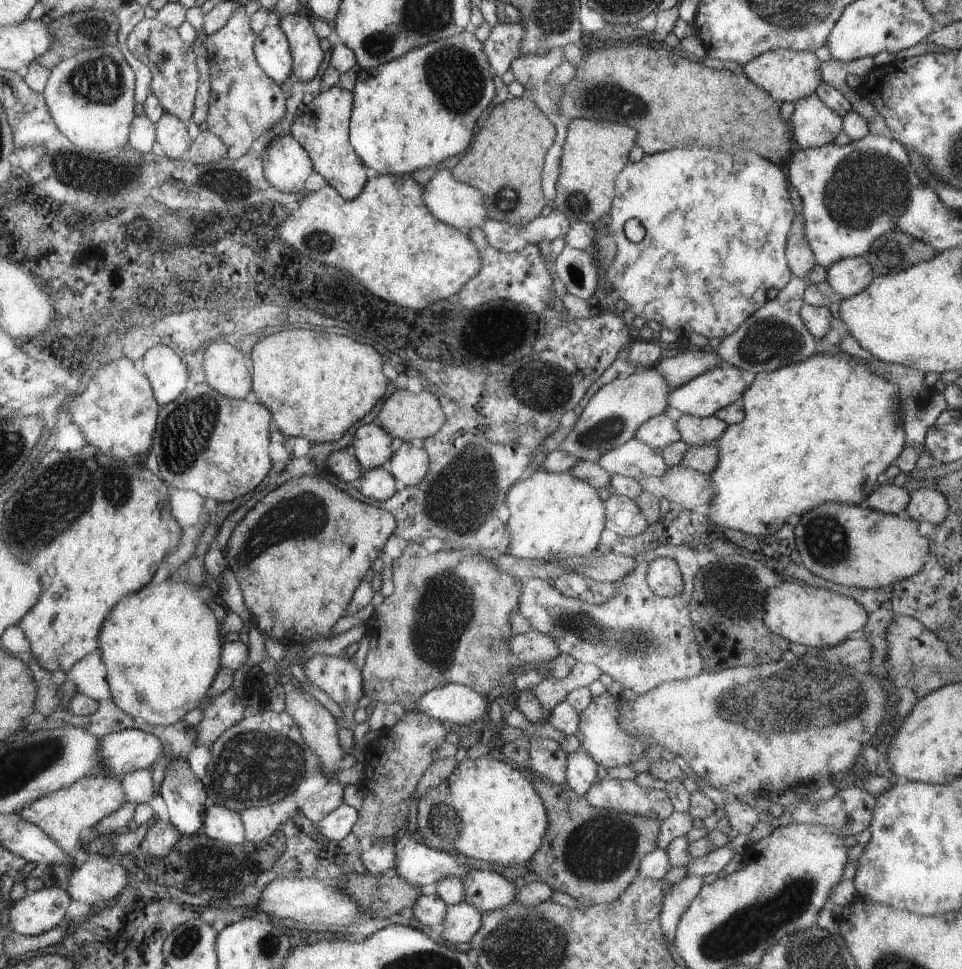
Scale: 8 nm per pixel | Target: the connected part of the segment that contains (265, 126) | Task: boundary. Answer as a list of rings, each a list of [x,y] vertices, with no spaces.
[[[244,5],[232,14],[220,31],[207,36],[204,50],[207,52],[211,76],[211,94],[206,124],[208,131],[218,136],[228,148],[227,158],[245,157],[259,136],[268,132],[280,118],[286,115],[286,96],[256,61],[253,49],[257,35],[251,30],[251,17]]]

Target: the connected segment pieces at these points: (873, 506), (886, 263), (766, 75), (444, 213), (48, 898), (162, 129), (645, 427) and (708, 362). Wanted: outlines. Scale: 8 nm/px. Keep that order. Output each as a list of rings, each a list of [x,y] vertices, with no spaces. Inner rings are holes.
[[[881,480],[880,488],[868,496],[868,508],[882,514],[896,514],[905,510],[911,497],[902,486],[894,486],[891,482]]]
[[[890,230],[872,242],[872,248],[863,258],[874,275],[882,275],[896,274],[914,264],[927,262],[936,254],[938,252],[932,246],[915,240],[910,234]]]
[[[786,48],[768,51],[748,62],[744,68],[745,76],[759,88],[766,90],[776,102],[797,102],[814,94],[823,82],[820,76],[820,60],[814,53]]]
[[[445,169],[439,170],[435,176],[424,186],[422,198],[425,205],[429,208],[437,219],[458,230],[466,230],[467,232],[475,227],[481,228],[488,219],[488,211],[485,205],[485,196],[482,191],[468,184],[458,182],[453,177],[452,171]]]
[[[58,887],[28,892],[14,902],[8,928],[20,935],[42,935],[59,926],[71,902],[67,890]]]
[[[165,113],[164,117],[155,123],[156,145],[161,149],[161,154],[167,158],[180,160],[184,153],[190,149],[193,139],[190,138],[184,122],[176,116]]]
[[[664,413],[644,422],[644,424],[636,430],[634,439],[644,442],[646,446],[652,449],[664,449],[674,442],[681,441],[680,432],[678,428],[676,428],[676,421]]]
[[[692,350],[692,352],[678,354],[674,358],[660,360],[656,368],[664,374],[664,378],[672,390],[684,386],[690,380],[712,370],[714,366],[718,367],[718,364],[720,364],[720,358],[714,352]]]

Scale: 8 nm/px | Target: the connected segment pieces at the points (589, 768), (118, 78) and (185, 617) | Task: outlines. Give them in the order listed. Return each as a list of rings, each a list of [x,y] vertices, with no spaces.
[[[583,749],[572,752],[566,766],[567,786],[580,798],[585,797],[586,792],[596,783],[598,766]]]
[[[100,46],[83,50],[74,57],[66,58],[60,62],[48,78],[43,95],[52,112],[54,122],[66,136],[78,148],[88,148],[94,152],[106,152],[112,148],[122,148],[128,144],[130,124],[134,120],[134,88],[135,75],[132,68],[126,63],[125,56],[116,46]]]
[[[167,579],[160,584],[152,584],[128,594],[106,617],[101,633],[101,662],[107,670],[107,682],[112,694],[112,702],[124,714],[140,718],[150,726],[174,725],[184,714],[200,704],[208,694],[208,688],[220,668],[222,654],[220,624],[214,618],[208,604],[200,598],[198,586],[185,580],[172,582]]]

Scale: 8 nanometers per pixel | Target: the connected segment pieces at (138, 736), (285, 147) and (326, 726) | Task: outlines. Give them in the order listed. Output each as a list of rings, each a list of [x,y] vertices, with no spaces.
[[[125,729],[101,738],[102,748],[98,756],[113,777],[148,769],[164,756],[164,744],[160,738],[142,730]]]
[[[278,136],[268,144],[264,176],[281,192],[304,191],[306,180],[315,173],[306,150],[291,136]]]
[[[292,684],[286,691],[286,710],[288,715],[297,723],[298,729],[304,738],[304,744],[316,752],[316,756],[322,762],[322,775],[332,779],[339,772],[341,761],[345,757],[345,751],[339,747],[338,724],[332,714],[316,700],[309,692],[299,685]]]

